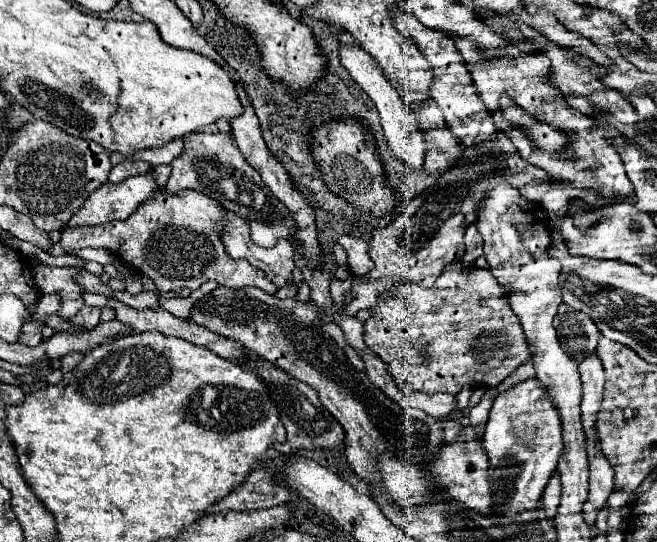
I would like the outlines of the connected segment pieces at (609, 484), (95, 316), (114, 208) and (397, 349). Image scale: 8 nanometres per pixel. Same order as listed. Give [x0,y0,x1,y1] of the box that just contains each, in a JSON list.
[[583,452,613,514],[71,306,101,330],[65,174,159,228],[363,264,531,394]]

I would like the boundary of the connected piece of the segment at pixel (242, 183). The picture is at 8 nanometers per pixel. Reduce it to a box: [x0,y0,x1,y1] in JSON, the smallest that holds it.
[165,132,293,248]

